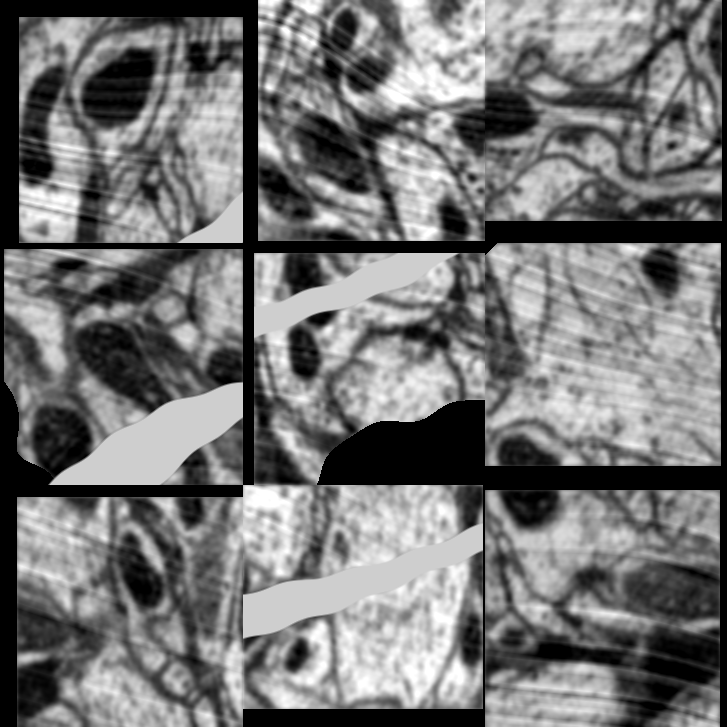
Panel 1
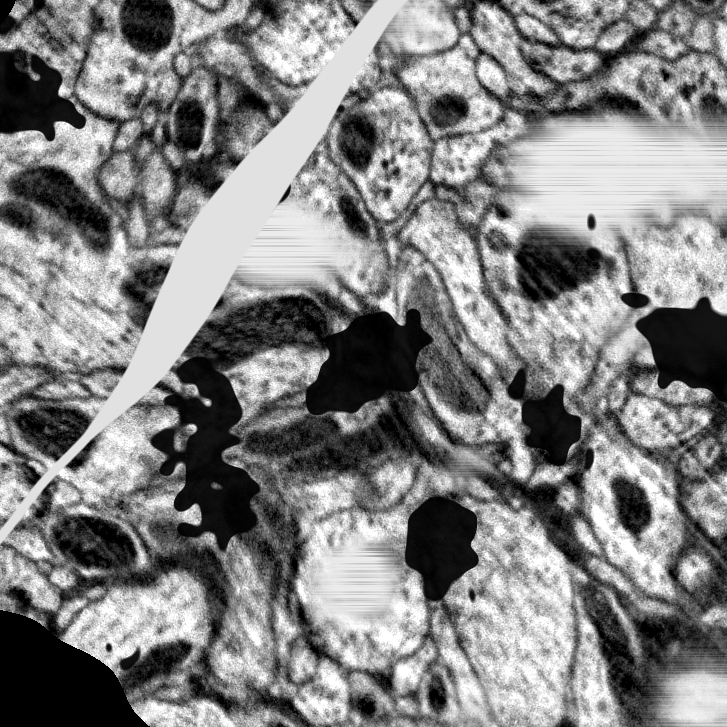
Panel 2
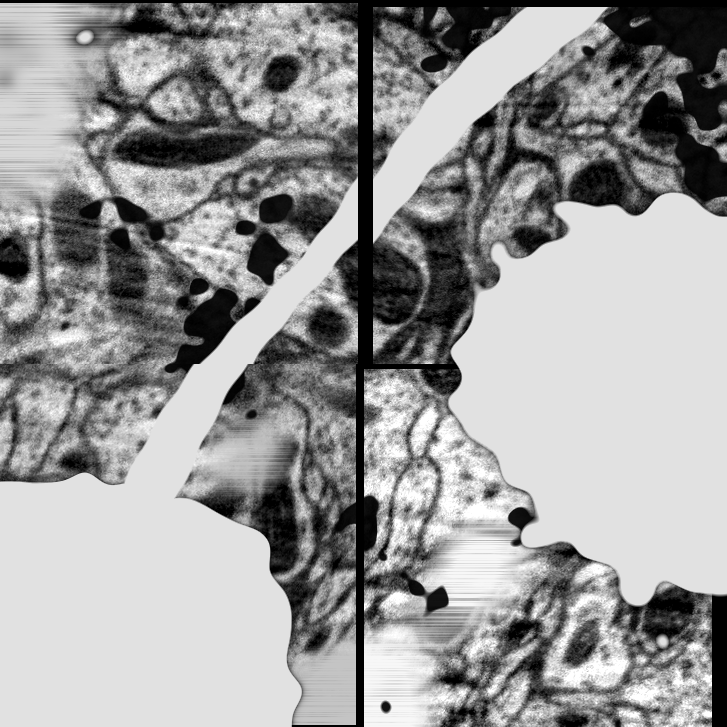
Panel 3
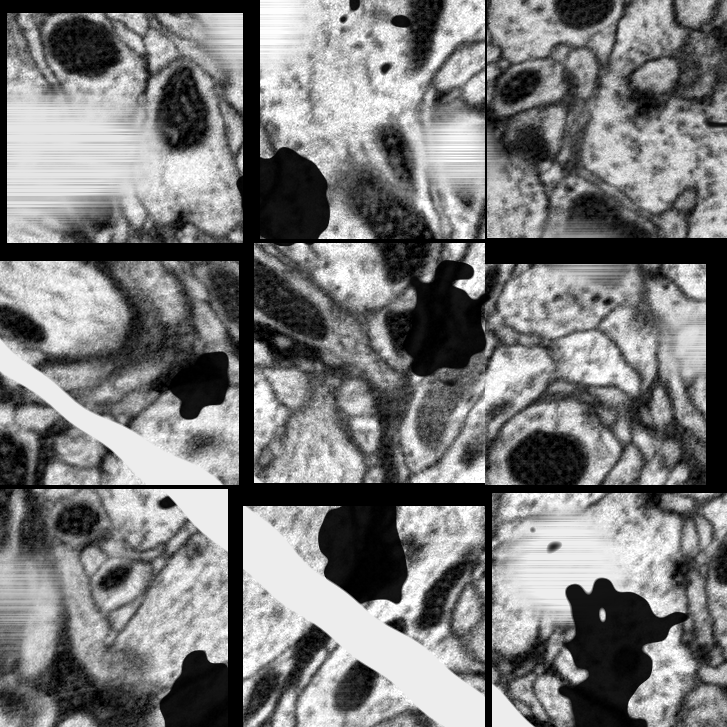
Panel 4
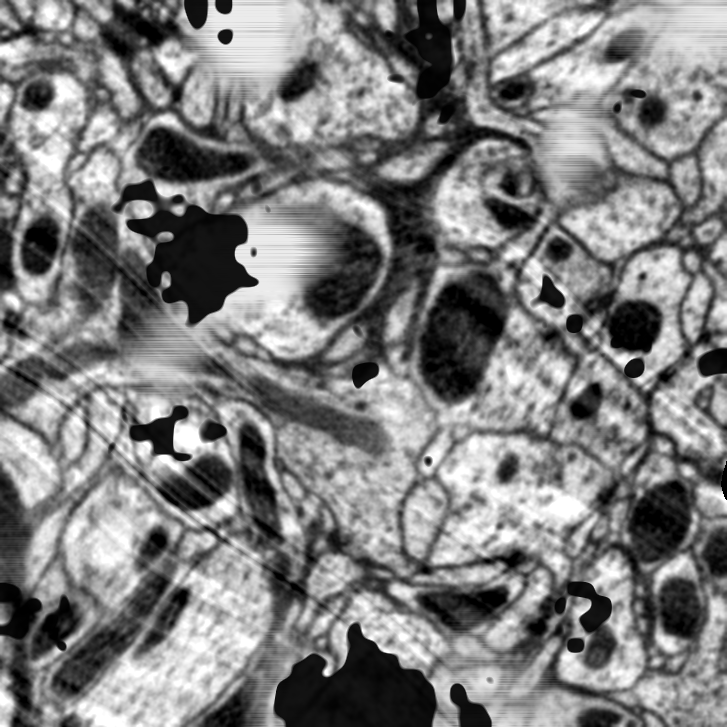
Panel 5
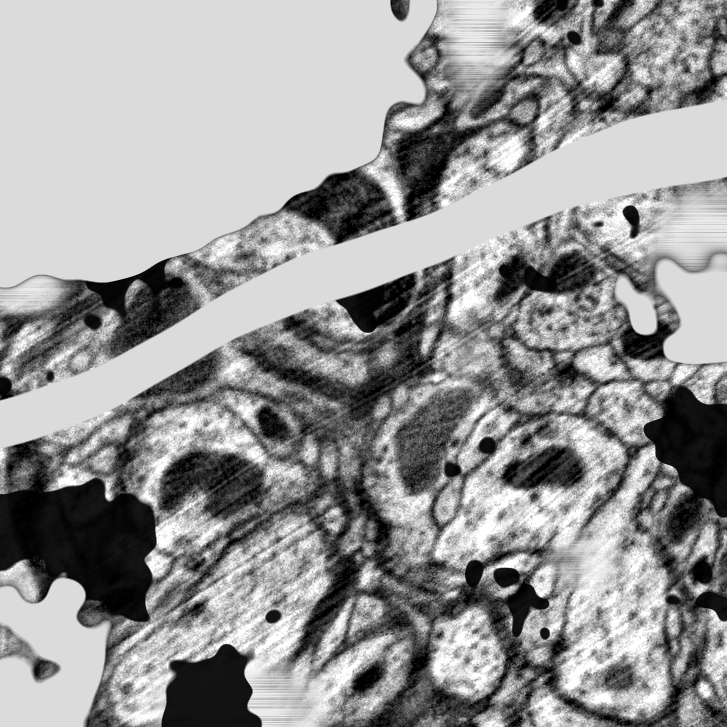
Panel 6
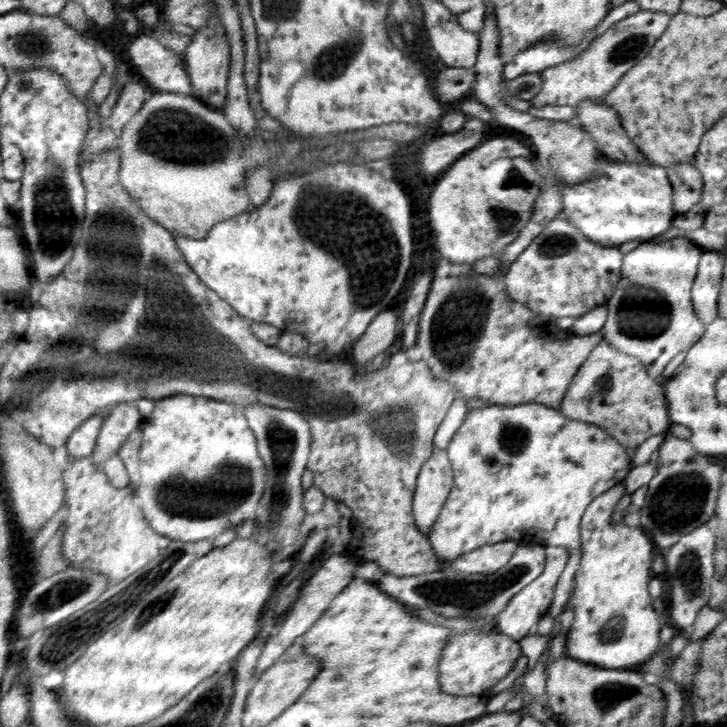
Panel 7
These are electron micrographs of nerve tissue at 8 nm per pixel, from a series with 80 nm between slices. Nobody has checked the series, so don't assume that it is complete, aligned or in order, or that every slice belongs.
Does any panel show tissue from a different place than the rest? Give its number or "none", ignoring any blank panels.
none

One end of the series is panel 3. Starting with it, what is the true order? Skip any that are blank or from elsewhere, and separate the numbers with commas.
3, 5, 7, 6, 2, 4, 1

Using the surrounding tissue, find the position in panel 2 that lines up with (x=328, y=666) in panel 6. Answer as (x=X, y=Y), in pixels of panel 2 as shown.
(x=601, y=543)

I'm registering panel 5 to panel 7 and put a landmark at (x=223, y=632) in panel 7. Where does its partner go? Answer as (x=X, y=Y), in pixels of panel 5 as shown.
(x=256, y=614)

